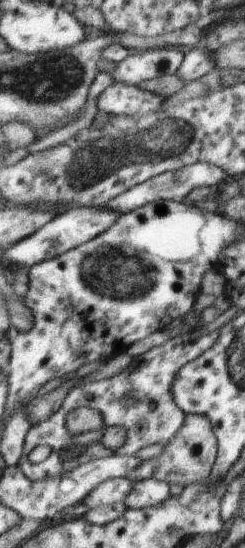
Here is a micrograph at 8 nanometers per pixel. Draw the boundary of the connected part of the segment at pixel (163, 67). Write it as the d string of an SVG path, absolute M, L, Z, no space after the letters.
M160 47L130 55L117 65L112 76L117 84L139 85L160 75L178 73L186 54L180 48Z

